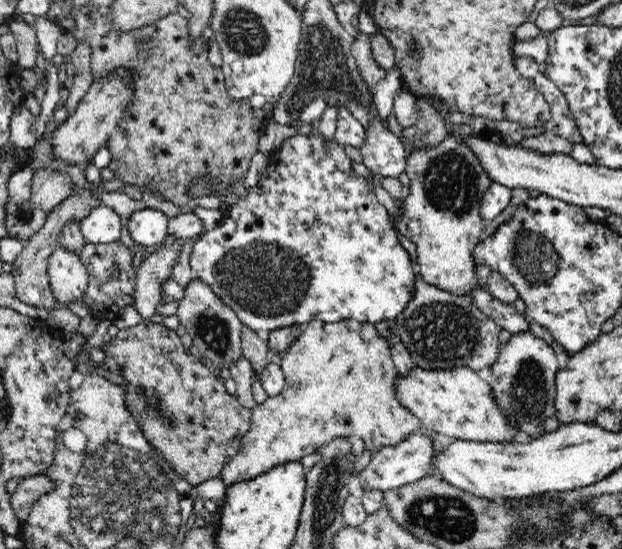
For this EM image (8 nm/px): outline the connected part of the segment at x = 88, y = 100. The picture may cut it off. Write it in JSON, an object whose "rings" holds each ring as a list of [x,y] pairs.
{"rings":[[[118,70],[109,78],[95,82],[79,101],[76,111],[60,125],[54,127],[51,138],[53,159],[69,165],[81,166],[92,162],[95,153],[107,146],[108,139],[118,126],[130,99],[131,78],[127,76],[125,70]]]}

